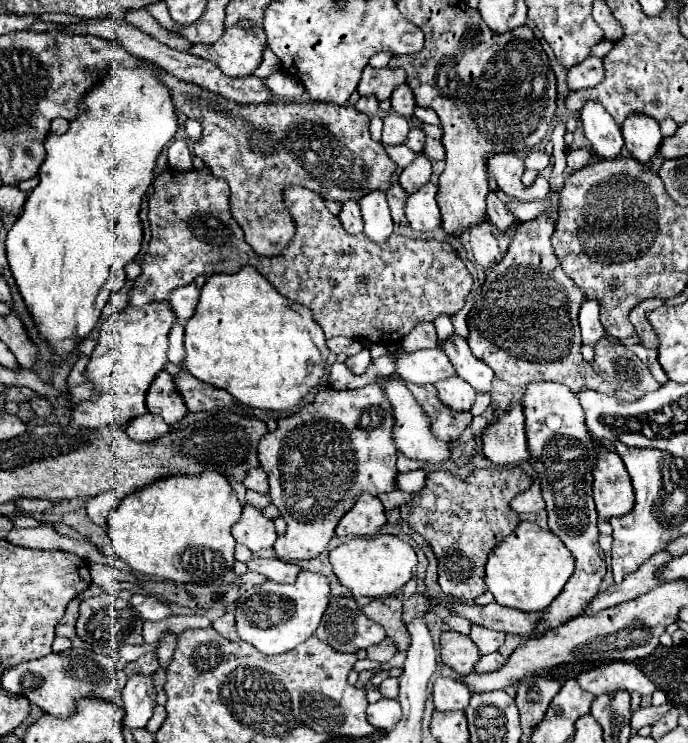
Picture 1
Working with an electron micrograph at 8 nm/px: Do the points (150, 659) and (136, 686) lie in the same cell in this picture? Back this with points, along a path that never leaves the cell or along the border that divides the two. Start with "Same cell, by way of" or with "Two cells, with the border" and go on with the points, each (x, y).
Two cells, with the border (127, 677), (135, 676), (135, 673), (140, 673), (141, 675), (152, 677)

